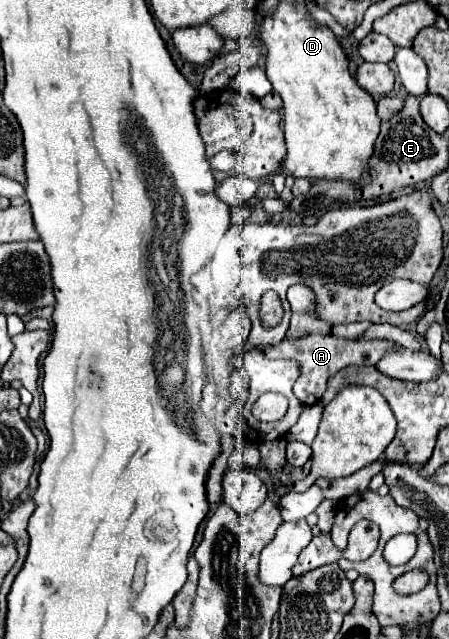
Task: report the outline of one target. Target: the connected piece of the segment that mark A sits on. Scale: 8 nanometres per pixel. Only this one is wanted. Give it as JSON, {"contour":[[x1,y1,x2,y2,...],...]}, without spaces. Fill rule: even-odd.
{"contour":[[309,335,309,337,299,337,299,339,285,337,281,343,265,347,263,353,269,359,289,357,289,359,299,361,301,375,295,381,293,393,303,405,315,405,317,401,321,401,321,397,325,393,329,377,333,377,337,371,341,371,343,367,349,367,349,365,375,365,389,345,395,345,395,343,393,341,379,341,379,339,351,341,351,339,343,339,343,337,335,337,335,335]]}

